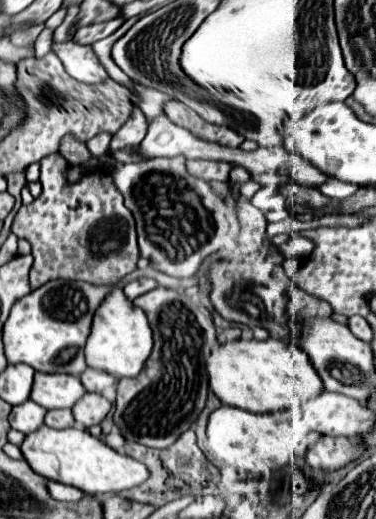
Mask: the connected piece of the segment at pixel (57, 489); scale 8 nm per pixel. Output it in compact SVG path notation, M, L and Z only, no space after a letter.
M49 481L49 493L51 493L53 499L65 501L65 503L67 501L77 503L77 501L81 501L85 497L83 491L75 489L75 487L69 487L69 485L63 485L63 483L57 483L57 481Z

